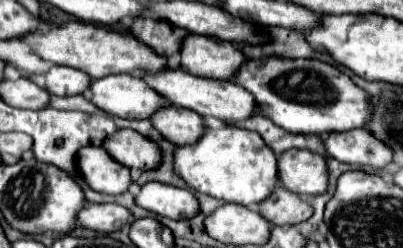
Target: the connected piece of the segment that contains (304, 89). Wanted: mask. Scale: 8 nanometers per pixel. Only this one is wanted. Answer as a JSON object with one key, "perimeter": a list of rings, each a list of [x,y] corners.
{"perimeter":[[[248,59],[236,73],[234,81],[256,97],[258,105],[262,107],[262,115],[270,117],[278,127],[290,133],[340,133],[366,127],[368,119],[372,117],[370,95],[354,85],[346,73],[318,59]]]}

